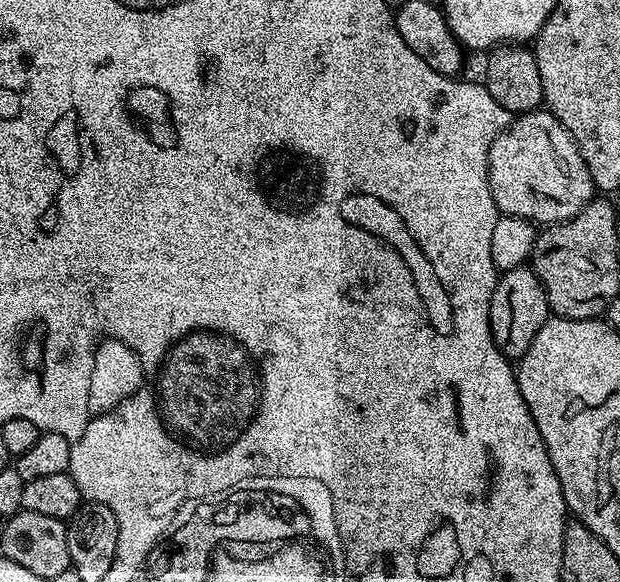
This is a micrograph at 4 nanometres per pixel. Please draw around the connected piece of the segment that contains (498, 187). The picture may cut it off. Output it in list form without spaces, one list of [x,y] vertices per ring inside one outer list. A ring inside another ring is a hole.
[[[547,110],[519,113],[508,129],[494,138],[488,155],[488,181],[497,213],[526,218],[537,226],[561,224],[564,220],[574,218],[574,214],[581,212],[598,192],[574,138],[566,126],[562,126],[562,122],[558,122],[558,118]]]

